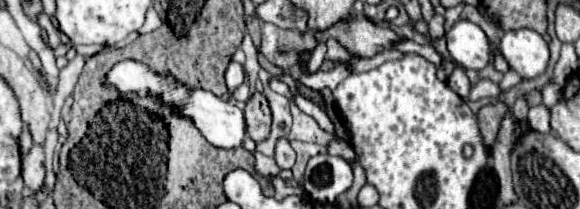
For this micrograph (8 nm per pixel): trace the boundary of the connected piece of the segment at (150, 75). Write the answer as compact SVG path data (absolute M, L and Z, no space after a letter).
M121 60L117 62L107 74L105 74L105 84L117 90L119 94L137 94L137 96L151 96L159 100L165 108L169 108L173 114L181 118L189 118L195 128L217 148L237 148L241 146L245 138L245 120L243 120L243 110L237 108L233 102L223 100L215 96L209 90L201 88L189 88L181 84L173 74L159 74L151 70L147 64L139 60Z

